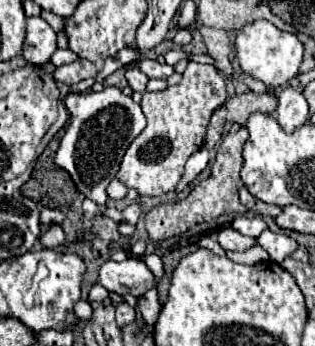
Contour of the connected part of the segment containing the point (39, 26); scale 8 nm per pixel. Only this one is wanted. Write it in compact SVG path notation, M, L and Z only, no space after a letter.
M29 17L23 57L35 65L41 65L47 63L55 51L57 51L57 33L41 17Z

